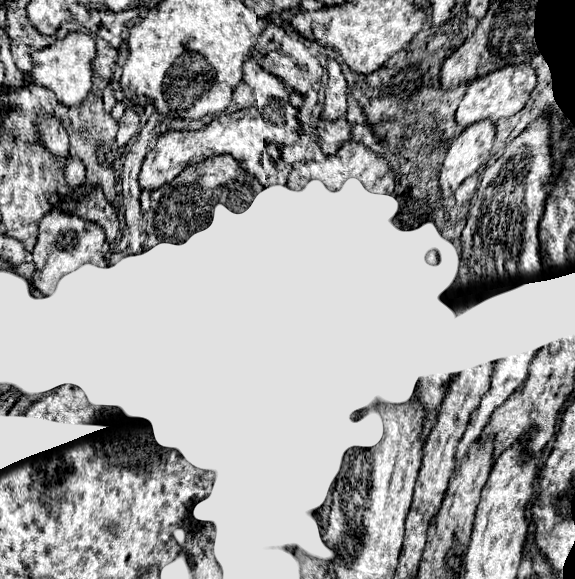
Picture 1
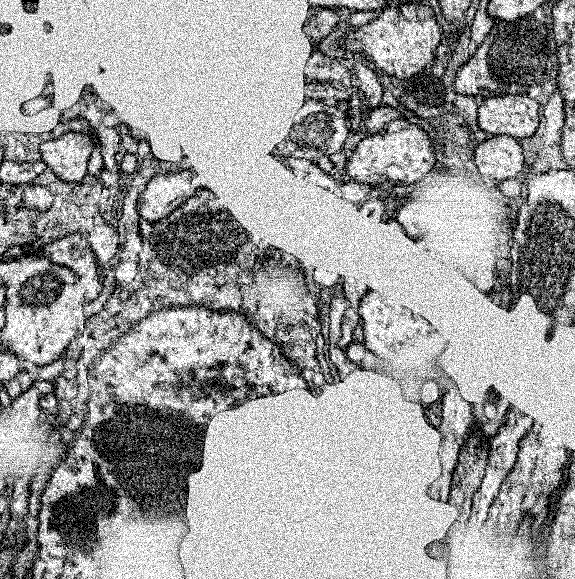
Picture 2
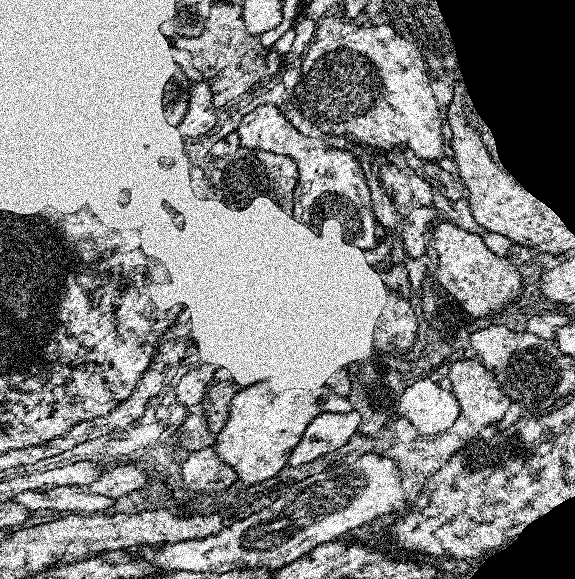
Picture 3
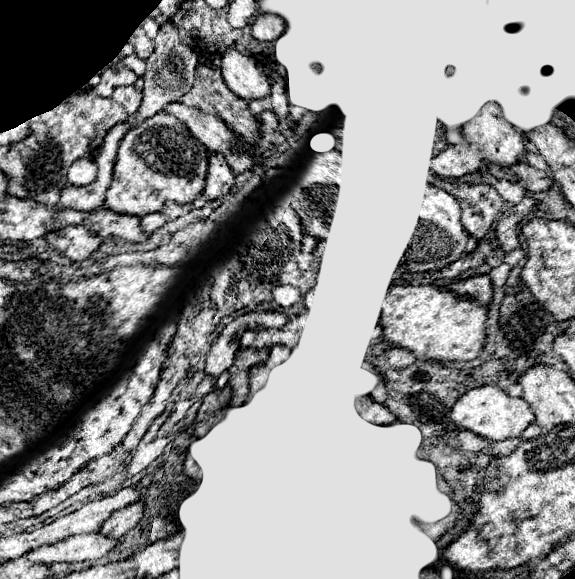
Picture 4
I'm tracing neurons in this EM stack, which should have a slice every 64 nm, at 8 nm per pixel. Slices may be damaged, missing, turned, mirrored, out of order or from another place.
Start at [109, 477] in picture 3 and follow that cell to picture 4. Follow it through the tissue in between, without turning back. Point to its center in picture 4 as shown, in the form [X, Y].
[120, 524]

